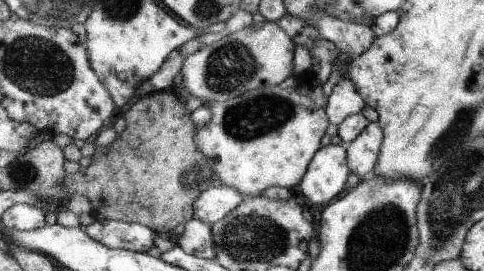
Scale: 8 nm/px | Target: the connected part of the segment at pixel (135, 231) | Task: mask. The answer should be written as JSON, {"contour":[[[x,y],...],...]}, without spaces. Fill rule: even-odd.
{"contour":[[[102,220],[90,224],[86,234],[110,249],[147,253],[154,247],[157,234],[141,223]]]}

